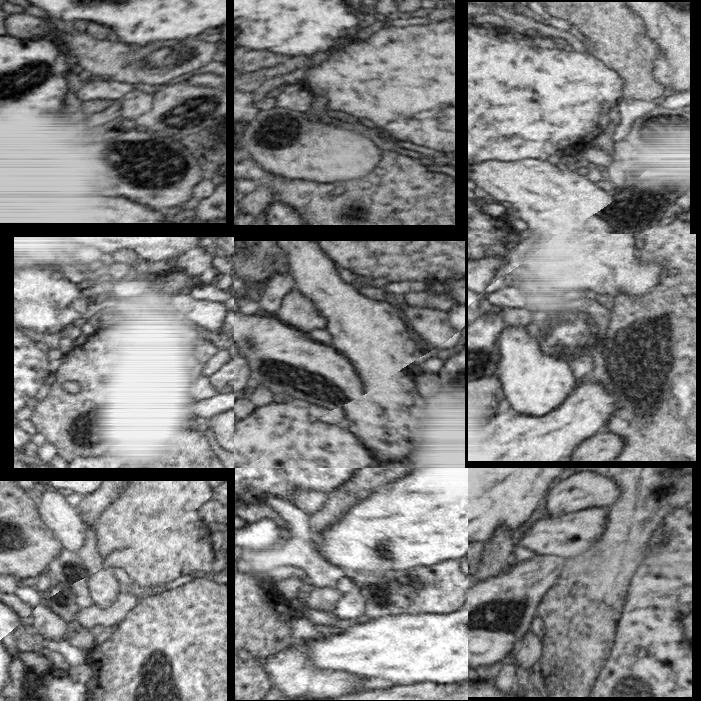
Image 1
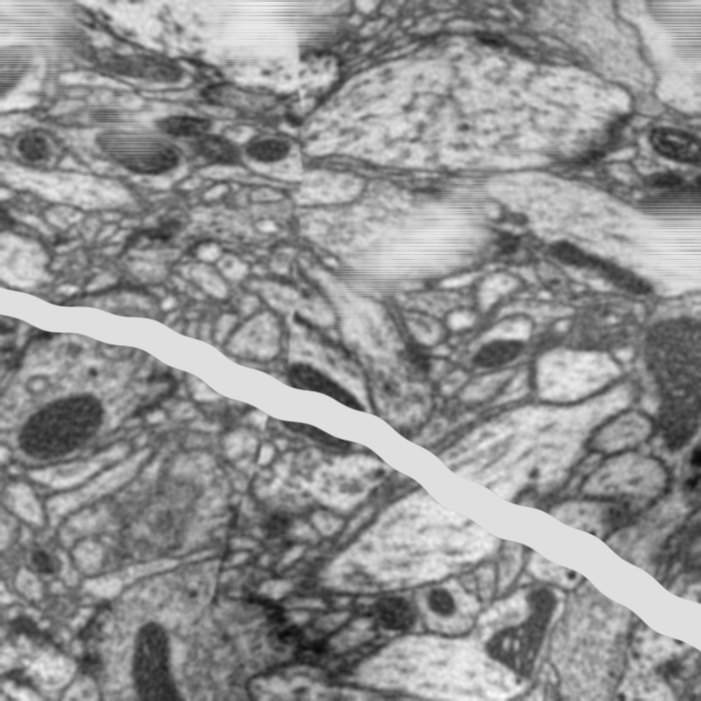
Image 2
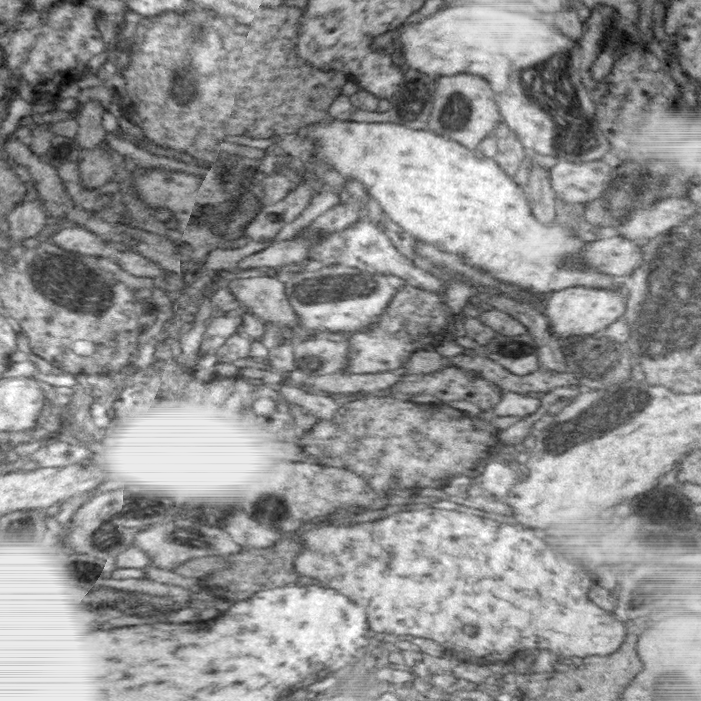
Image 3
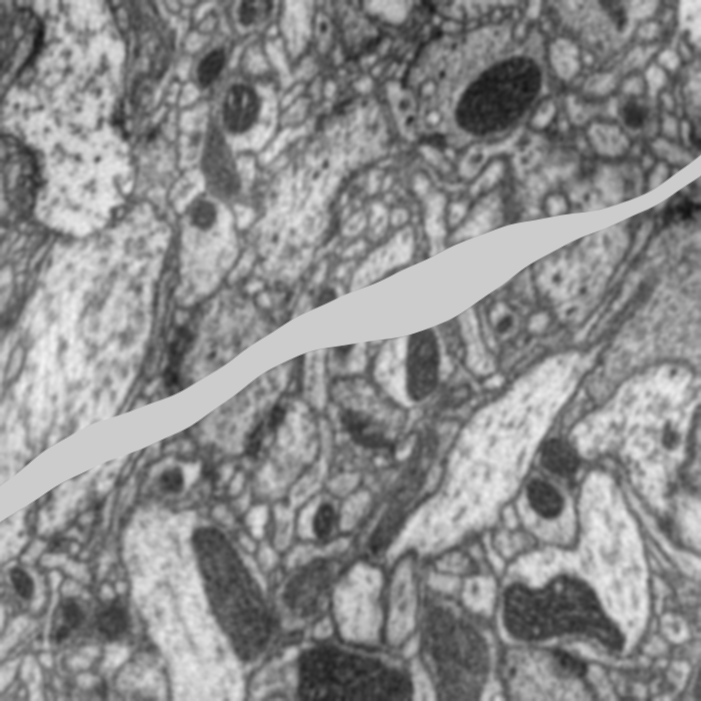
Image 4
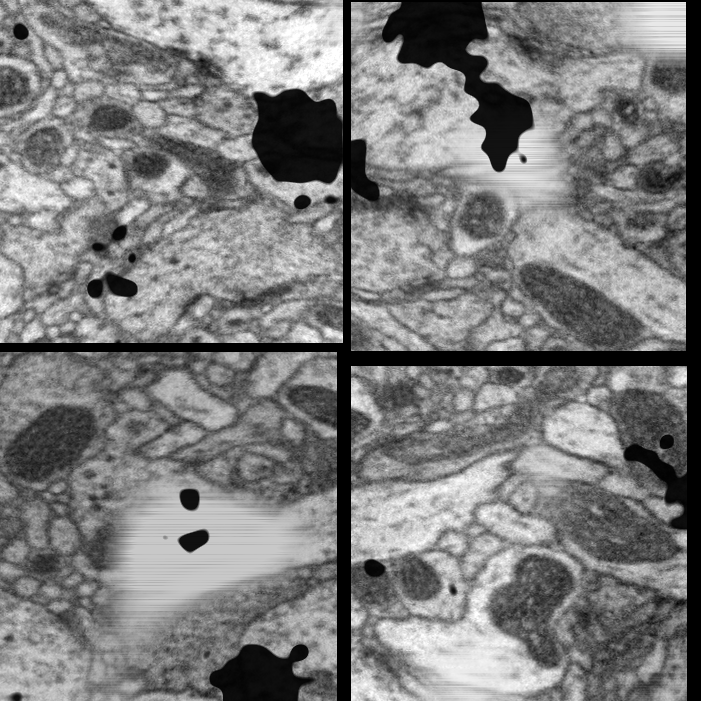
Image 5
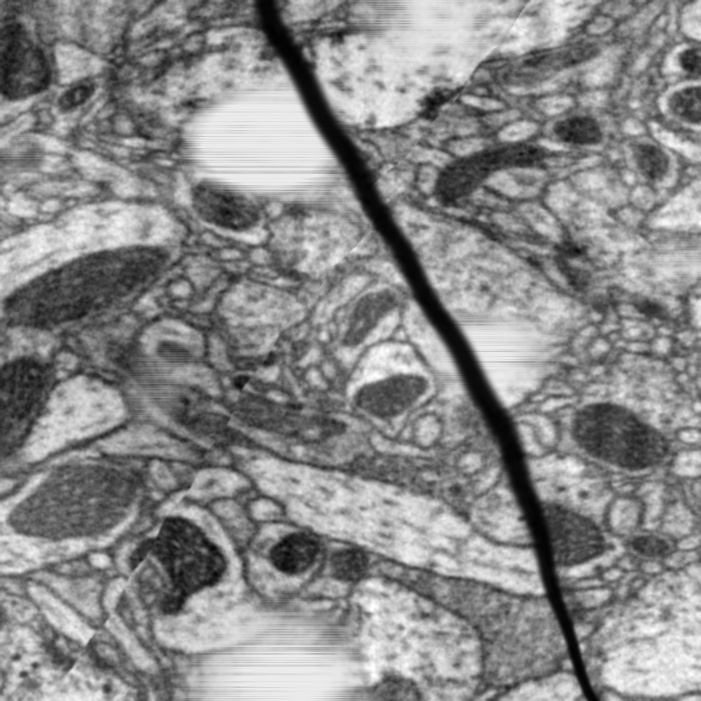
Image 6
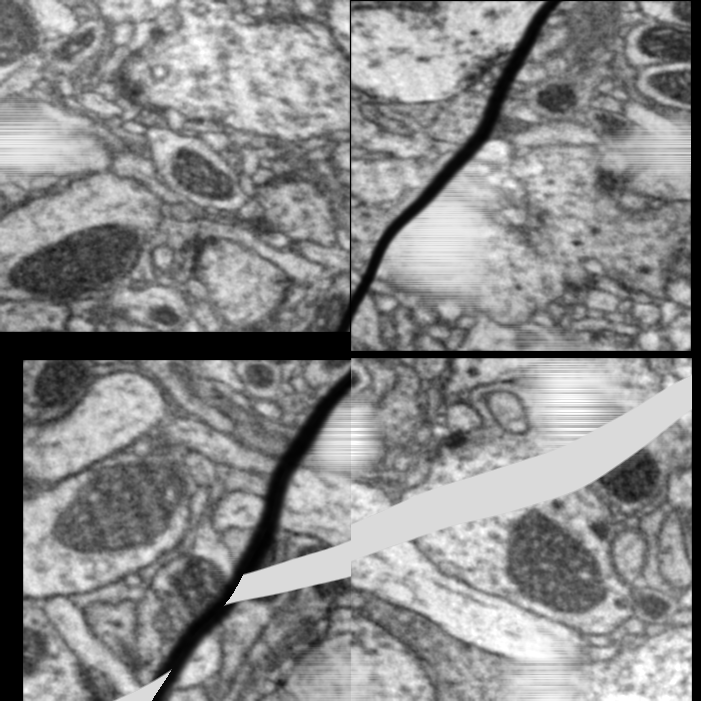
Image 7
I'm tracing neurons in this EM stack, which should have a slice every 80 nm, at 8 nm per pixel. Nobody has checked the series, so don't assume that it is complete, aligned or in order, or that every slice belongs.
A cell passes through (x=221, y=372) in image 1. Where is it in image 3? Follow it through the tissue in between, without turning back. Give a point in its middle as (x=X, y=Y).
(x=262, y=294)

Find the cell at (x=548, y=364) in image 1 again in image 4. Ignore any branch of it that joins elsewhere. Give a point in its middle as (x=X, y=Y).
(x=357, y=599)

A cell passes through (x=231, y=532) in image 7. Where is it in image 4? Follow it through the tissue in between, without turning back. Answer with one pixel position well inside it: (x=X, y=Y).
(x=506, y=542)

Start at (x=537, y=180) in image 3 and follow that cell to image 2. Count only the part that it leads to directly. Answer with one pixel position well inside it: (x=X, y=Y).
(x=512, y=556)

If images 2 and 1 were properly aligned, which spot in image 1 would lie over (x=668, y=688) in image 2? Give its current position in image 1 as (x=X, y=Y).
(x=673, y=634)

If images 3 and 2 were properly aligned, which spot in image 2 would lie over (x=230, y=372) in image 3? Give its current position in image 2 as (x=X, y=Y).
(x=235, y=253)

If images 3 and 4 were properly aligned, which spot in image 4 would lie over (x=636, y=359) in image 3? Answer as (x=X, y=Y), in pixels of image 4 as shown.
(x=293, y=641)

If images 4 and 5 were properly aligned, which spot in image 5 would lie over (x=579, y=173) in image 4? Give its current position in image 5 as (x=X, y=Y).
(x=107, y=519)

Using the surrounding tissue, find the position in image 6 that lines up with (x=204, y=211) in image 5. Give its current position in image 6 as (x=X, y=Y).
(x=467, y=222)

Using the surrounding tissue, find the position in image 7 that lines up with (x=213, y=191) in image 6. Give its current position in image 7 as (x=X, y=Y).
(x=186, y=158)

